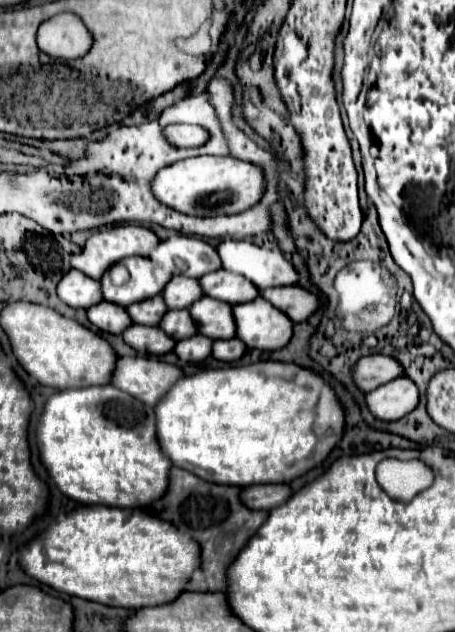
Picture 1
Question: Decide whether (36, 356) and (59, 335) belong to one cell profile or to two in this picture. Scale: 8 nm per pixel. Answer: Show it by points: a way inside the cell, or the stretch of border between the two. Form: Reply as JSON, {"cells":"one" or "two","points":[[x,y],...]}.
{"cells":"one","points":[[45,343]]}

